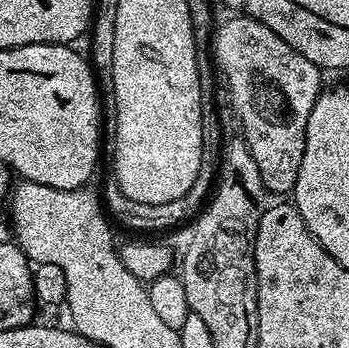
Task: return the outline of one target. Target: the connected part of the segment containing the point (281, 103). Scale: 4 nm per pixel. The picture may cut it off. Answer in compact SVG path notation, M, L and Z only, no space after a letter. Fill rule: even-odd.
M230 16L226 23L215 29L212 39L212 53L217 73L226 81L226 90L230 93L230 106L242 125L240 136L248 144L252 152L252 160L256 160L256 168L260 168L260 180L267 191L274 196L286 196L291 193L296 184L296 176L300 172L300 160L304 160L304 144L308 116L312 116L312 108L318 95L324 89L323 71L308 60L308 56L300 56L296 48L288 48L272 28L264 28L254 18L245 16Z

